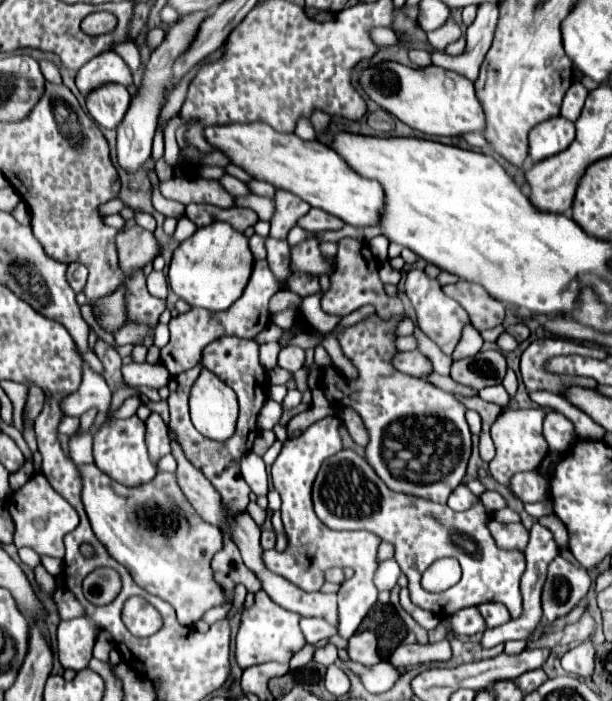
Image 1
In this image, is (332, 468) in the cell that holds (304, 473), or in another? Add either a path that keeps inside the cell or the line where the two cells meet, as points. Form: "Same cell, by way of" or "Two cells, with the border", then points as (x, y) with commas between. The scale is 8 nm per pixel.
Two cells, with the border (343, 449), (325, 459), (320, 471), (317, 473), (311, 491), (314, 512), (322, 521), (322, 524), (325, 524), (332, 530), (365, 530), (376, 535)

